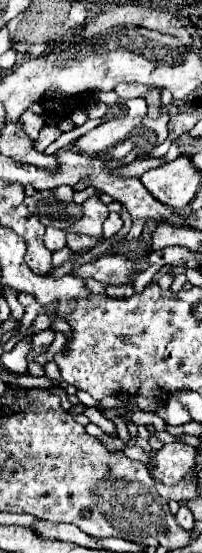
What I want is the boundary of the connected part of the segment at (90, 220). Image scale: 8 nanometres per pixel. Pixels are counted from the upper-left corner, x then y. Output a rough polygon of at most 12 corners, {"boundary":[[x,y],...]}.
{"boundary":[[98,196],[82,204],[82,216],[68,232],[102,238],[108,218]]}

